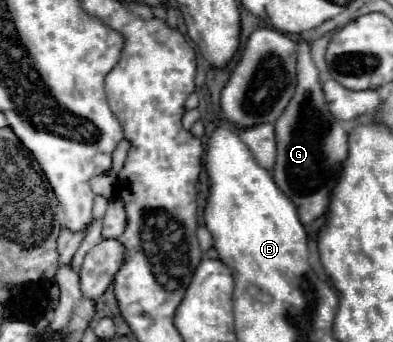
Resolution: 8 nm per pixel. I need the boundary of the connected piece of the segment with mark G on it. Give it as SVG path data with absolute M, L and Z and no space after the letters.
M298 36L298 84L284 114L276 120L278 158L274 166L276 186L296 204L300 222L312 224L330 204L330 194L340 180L342 164L348 158L348 132L324 102L322 78L310 56L310 46L304 36Z

